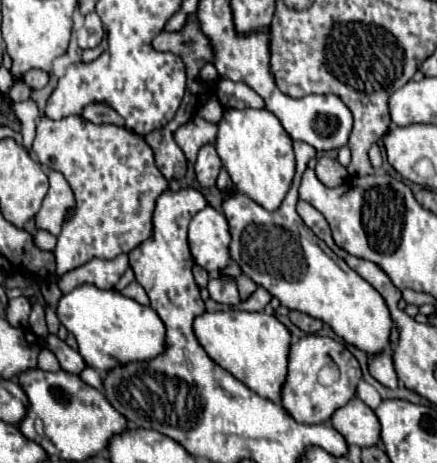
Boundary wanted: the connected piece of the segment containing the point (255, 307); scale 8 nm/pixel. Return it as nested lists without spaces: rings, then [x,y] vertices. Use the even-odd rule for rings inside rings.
[[[259,287],[247,301],[241,301],[237,305],[237,309],[241,309],[241,311],[261,311],[271,299],[273,299],[273,295],[265,287]]]

